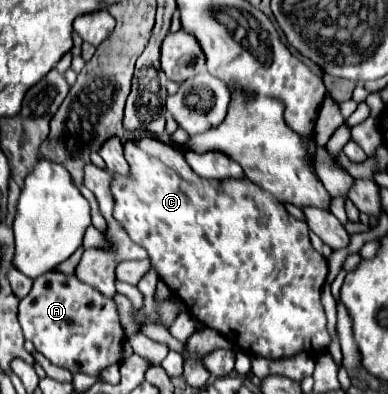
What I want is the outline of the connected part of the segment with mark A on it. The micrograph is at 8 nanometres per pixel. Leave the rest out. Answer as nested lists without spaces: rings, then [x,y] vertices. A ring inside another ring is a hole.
[[[60,272],[38,276],[30,294],[20,300],[18,320],[26,340],[32,340],[42,356],[74,374],[98,374],[102,368],[120,362],[124,332],[118,322],[114,300],[102,296],[76,276]]]

